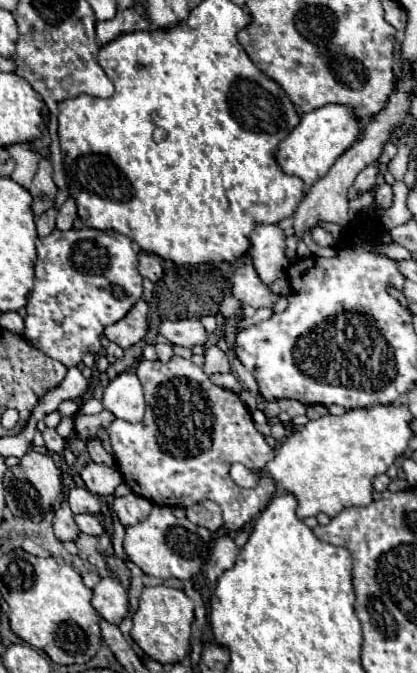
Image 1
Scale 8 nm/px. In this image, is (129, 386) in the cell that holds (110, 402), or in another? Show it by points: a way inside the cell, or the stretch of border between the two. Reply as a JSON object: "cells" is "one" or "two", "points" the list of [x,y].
{"cells":"one","points":[[110,401]]}

